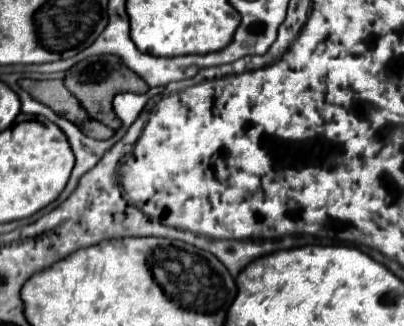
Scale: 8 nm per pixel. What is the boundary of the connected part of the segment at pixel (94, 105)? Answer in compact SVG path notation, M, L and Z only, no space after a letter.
M91 56L91 58L77 62L65 74L65 86L81 102L81 106L85 108L85 112L91 118L107 124L113 130L121 128L121 120L117 120L117 116L113 116L113 96L117 92L141 94L141 92L149 90L145 80L141 80L133 70L125 68L125 64L121 64L121 58L117 58L117 56Z

